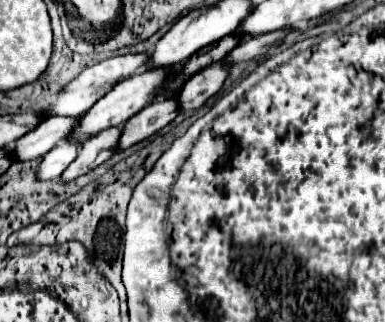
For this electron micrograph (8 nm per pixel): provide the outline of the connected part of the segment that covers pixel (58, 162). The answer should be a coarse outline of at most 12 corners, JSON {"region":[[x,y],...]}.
{"region":[[62,141],[40,163],[38,177],[60,177],[80,141]]}

